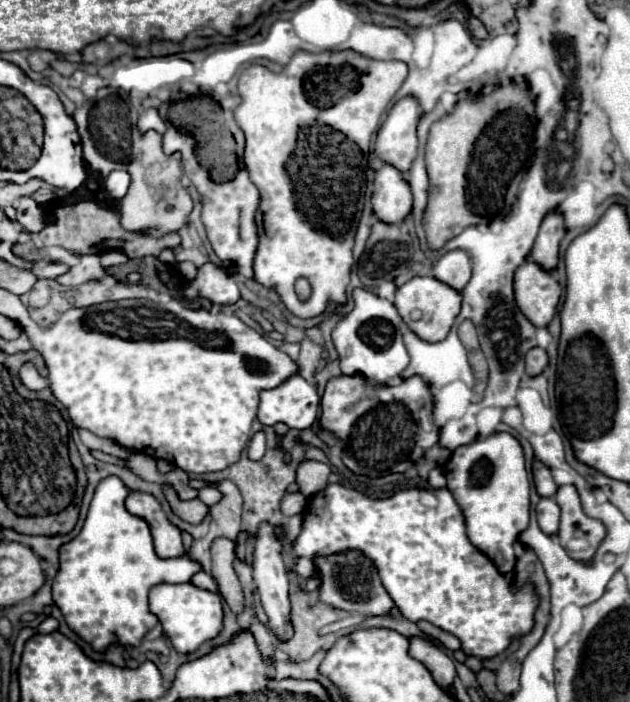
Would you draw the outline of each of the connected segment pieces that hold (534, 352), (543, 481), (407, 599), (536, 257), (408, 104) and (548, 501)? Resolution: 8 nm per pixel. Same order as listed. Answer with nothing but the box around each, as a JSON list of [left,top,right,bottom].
[[526,348,548,376],[532,460,556,496],[290,484,538,658],[530,212,566,272],[374,98,420,172],[536,498,560,534]]

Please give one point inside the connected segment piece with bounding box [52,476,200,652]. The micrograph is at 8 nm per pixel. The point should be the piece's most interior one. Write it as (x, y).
(101, 587)

